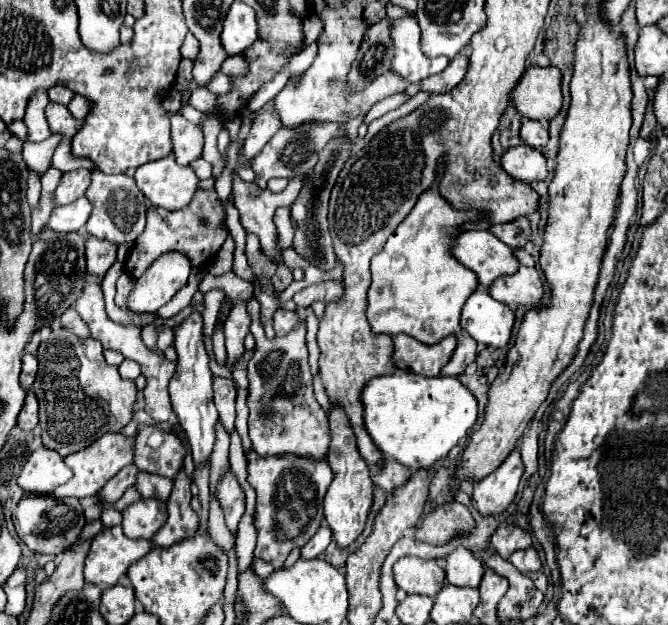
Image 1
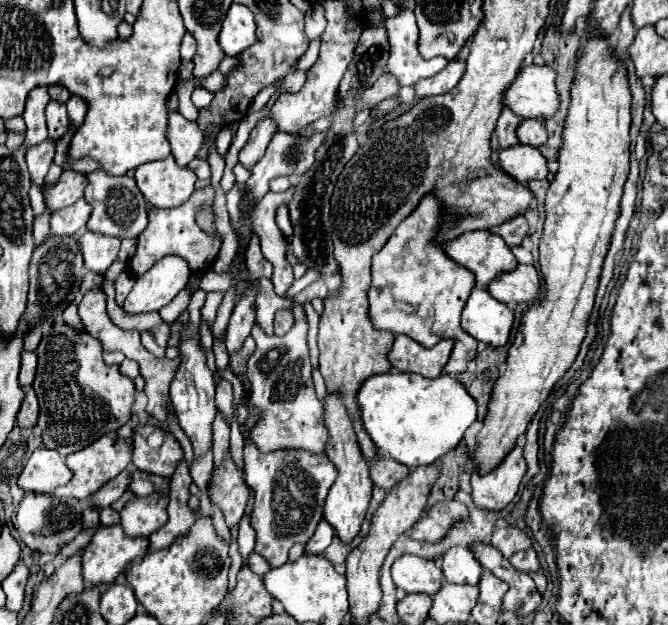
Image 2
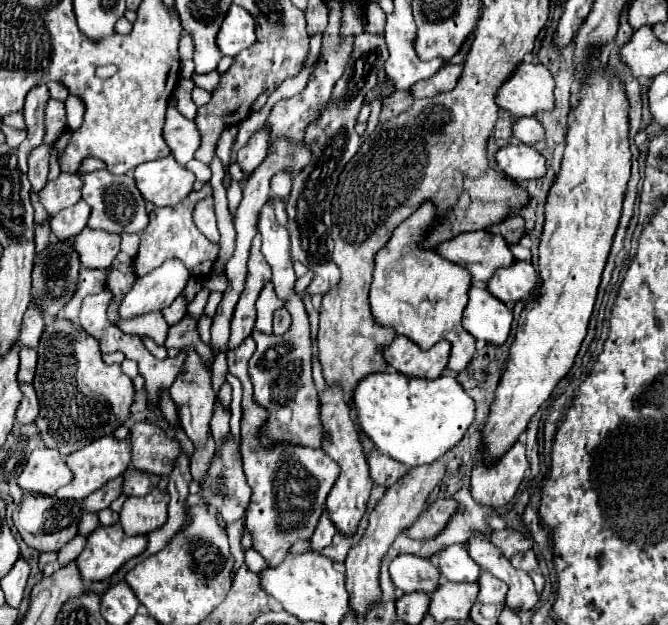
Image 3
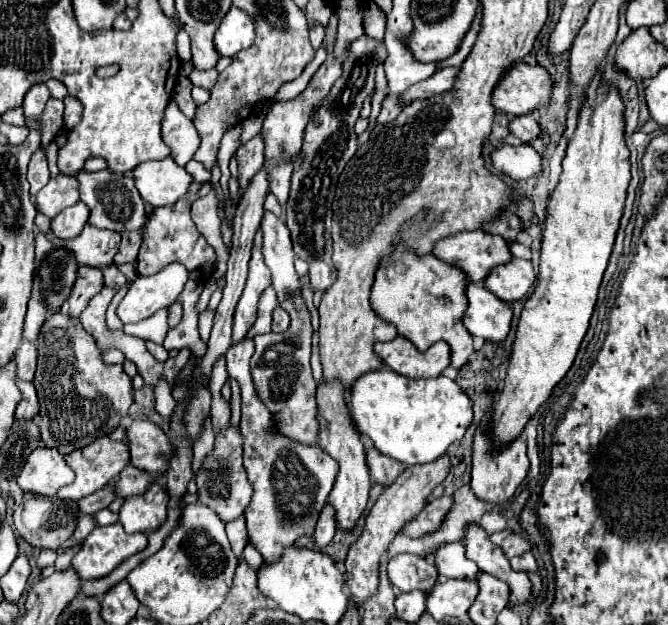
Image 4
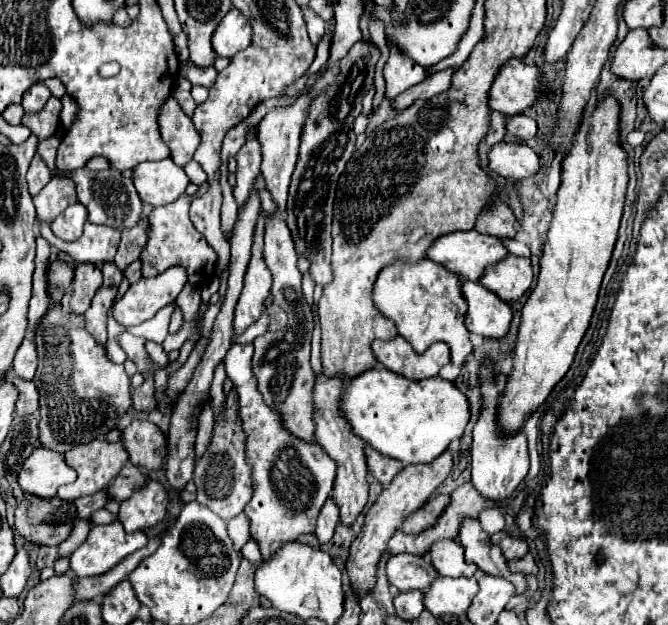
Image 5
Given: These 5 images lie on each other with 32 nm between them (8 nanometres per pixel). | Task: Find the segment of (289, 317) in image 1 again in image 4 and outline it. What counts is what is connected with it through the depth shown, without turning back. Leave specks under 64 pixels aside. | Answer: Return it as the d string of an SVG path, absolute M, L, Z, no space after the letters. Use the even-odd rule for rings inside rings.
M280 306L274 308L272 312L272 332L284 332L290 324L290 316L288 312L284 312Z

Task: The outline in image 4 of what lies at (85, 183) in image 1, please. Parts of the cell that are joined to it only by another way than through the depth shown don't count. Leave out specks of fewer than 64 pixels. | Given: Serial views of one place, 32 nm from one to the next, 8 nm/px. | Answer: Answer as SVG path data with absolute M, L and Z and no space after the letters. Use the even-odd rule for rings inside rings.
M58 174L56 178L50 178L50 182L36 194L34 202L38 212L52 220L64 208L78 202L78 182L74 180L74 176Z

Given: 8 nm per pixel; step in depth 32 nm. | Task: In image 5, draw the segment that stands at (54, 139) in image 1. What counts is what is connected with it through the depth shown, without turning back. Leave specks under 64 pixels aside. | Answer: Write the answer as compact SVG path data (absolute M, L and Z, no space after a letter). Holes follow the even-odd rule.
M36 154L36 156L32 158L32 164L30 164L30 170L28 170L28 176L26 176L30 194L36 196L36 194L50 182L50 178L52 178L50 170L48 170L46 164L42 162L42 158Z

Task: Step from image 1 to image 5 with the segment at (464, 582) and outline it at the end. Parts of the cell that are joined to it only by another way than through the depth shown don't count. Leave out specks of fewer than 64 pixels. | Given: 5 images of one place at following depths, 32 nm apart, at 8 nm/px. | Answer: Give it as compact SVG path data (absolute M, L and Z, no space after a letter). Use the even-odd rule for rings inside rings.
M442 540L430 548L432 566L440 576L472 576L476 572L476 564L466 562L464 548L458 540Z

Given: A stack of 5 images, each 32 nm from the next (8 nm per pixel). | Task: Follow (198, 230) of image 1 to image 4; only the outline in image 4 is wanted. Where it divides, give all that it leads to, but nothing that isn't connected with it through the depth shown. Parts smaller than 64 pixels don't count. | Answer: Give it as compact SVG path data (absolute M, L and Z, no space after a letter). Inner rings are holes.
M206 182L198 190L198 194L188 194L188 196L184 196L184 200L178 200L176 204L152 210L152 214L148 216L148 224L144 228L144 244L142 244L140 254L138 254L138 272L140 272L140 276L152 276L160 268L168 266L170 262L180 262L190 272L192 280L196 280L200 284L210 280L210 276L214 272L214 264L216 264L216 252L204 240L204 236L200 236L200 232L196 230L196 226L190 218L192 202L200 196L206 196L210 192L210 188L212 188L210 182Z

